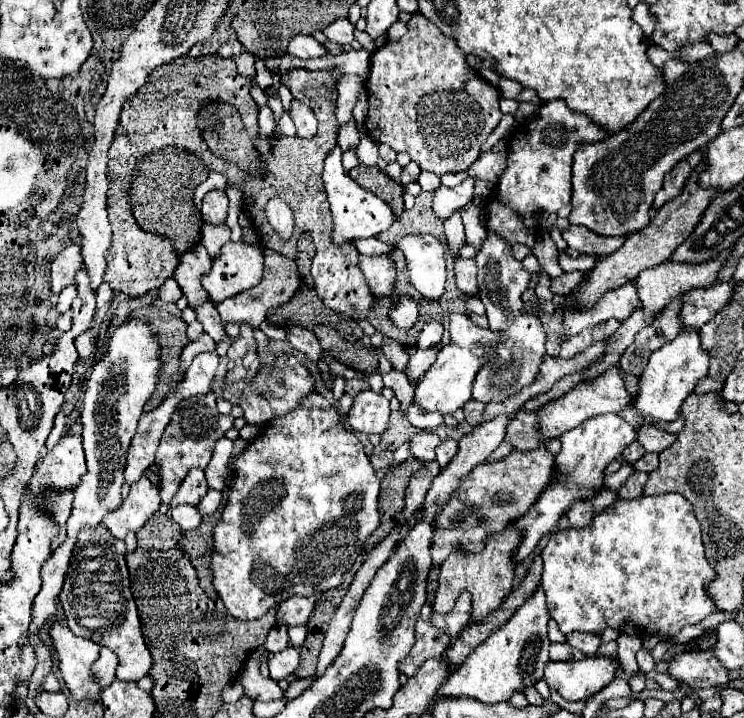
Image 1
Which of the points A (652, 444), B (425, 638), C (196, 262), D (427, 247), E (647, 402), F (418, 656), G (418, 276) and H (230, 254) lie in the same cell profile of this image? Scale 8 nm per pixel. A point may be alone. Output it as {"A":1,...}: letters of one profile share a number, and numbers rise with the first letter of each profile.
{"A":1,"B":2,"C":3,"D":4,"E":5,"F":2,"G":4,"H":6}

